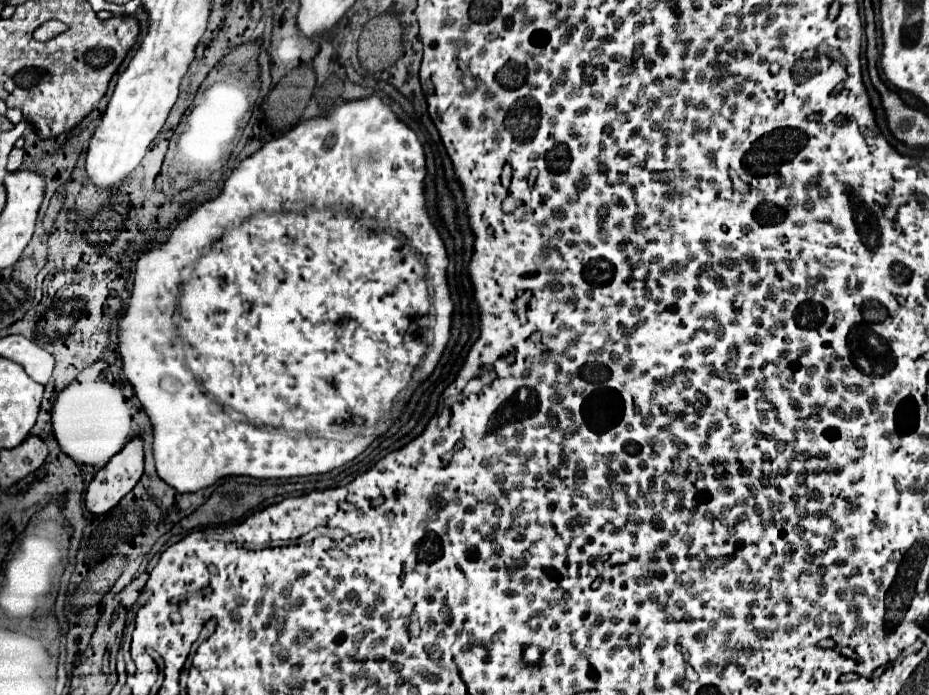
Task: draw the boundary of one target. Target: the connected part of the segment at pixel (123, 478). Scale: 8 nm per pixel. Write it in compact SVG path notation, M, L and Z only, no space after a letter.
M132 439L126 447L114 455L106 467L102 467L90 481L84 497L84 507L92 515L104 515L112 511L124 495L128 495L140 481L144 471L142 441Z

